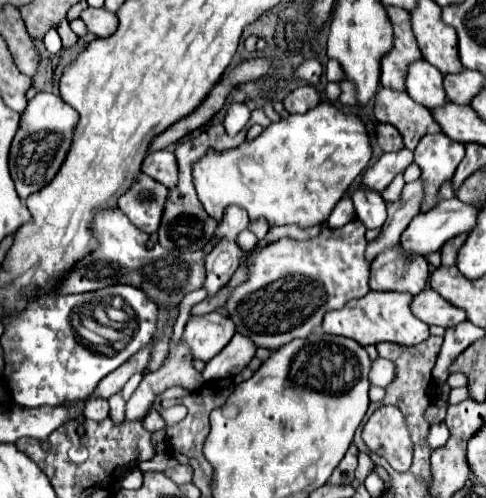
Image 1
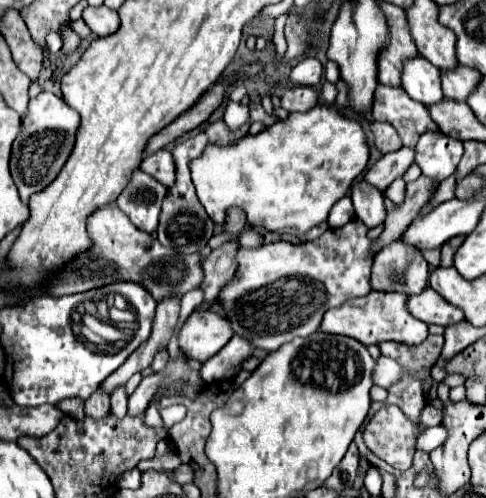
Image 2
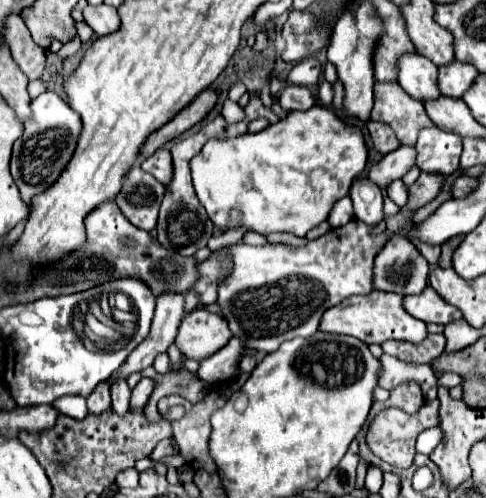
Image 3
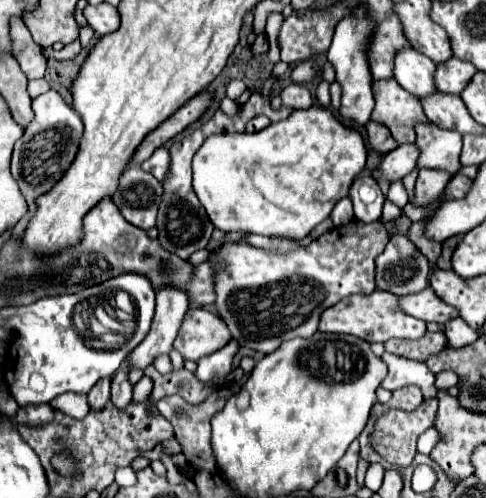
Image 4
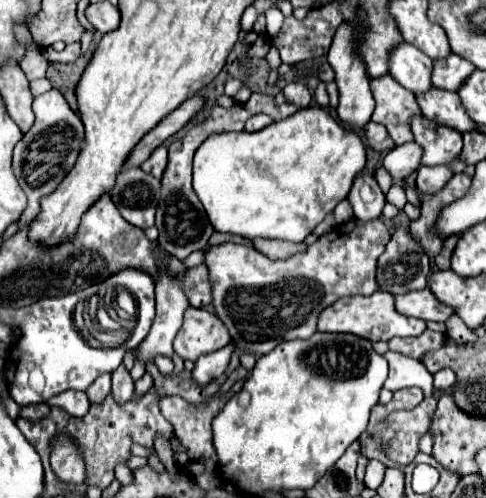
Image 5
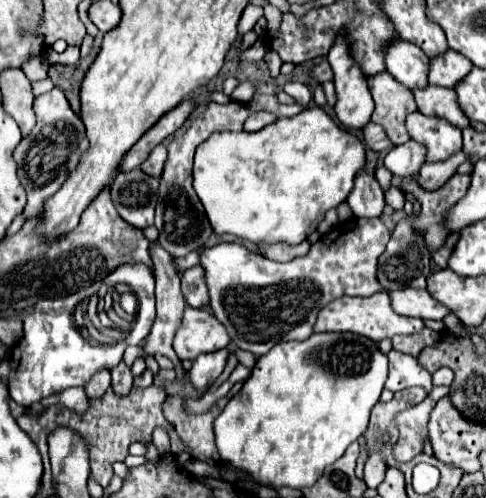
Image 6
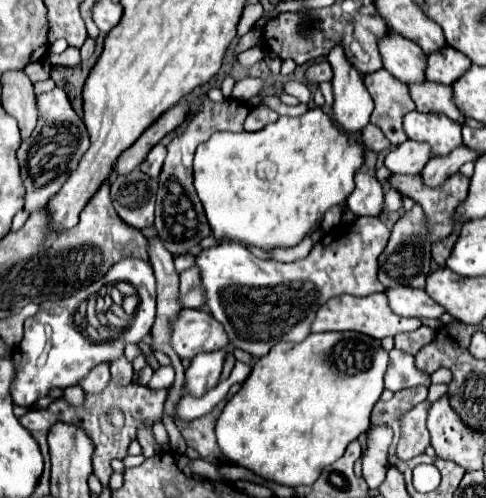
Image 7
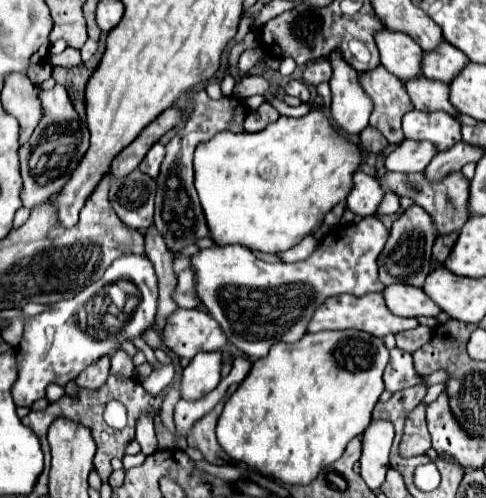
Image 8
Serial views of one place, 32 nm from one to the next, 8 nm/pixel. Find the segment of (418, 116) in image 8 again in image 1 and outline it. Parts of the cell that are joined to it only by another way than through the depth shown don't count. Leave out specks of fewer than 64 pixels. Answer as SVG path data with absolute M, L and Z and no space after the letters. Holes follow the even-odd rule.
M430 134L420 140L414 150L414 162L420 166L420 180L424 182L424 200L420 204L420 212L428 212L440 202L438 190L454 176L462 158L464 144L444 134Z

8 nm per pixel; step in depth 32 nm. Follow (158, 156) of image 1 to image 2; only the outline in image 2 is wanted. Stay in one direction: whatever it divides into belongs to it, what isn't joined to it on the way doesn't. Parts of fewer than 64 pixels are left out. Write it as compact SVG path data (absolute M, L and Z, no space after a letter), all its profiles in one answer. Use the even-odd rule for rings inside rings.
M162 148L162 150L158 150L158 152L150 154L150 156L146 156L144 162L140 164L140 170L144 170L146 174L150 174L158 182L162 182L166 188L170 188L172 182L176 182L174 156L166 148Z

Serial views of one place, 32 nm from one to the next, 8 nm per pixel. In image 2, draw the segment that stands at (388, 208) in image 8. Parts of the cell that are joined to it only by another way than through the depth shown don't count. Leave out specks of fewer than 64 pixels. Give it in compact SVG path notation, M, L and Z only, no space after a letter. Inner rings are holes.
M396 178L386 190L384 190L384 196L390 198L394 204L400 204L404 200L404 180L402 178Z

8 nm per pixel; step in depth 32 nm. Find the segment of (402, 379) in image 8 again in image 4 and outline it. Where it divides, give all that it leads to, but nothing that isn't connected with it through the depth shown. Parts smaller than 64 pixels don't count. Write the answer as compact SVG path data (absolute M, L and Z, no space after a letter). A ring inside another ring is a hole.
M388 352L382 354L382 360L388 368L386 380L380 384L382 388L396 390L396 388L402 388L402 386L408 386L408 384L416 384L416 386L422 388L424 398L436 396L436 386L434 386L436 376L430 372L430 368L426 364L406 360L406 358L400 358L396 354L388 354Z

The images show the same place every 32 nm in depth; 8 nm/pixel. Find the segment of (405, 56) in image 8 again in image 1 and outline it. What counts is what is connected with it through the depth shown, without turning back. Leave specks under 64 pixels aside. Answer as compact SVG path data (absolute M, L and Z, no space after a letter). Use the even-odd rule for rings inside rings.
M418 60L408 66L406 88L414 102L422 104L428 110L434 110L446 104L446 92L442 80L444 74L440 74L438 68L434 68L426 60Z

